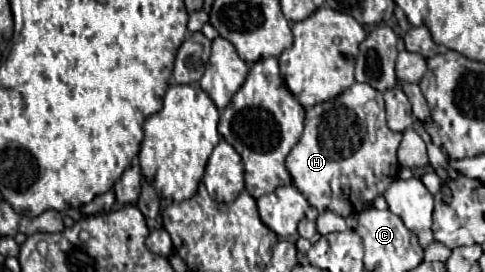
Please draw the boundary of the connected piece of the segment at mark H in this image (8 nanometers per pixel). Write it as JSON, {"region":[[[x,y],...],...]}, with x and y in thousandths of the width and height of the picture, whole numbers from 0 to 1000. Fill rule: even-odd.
{"region":[[[732,301],[724,324],[703,338],[695,360],[662,375],[633,404],[629,426],[629,478],[621,493],[621,515],[604,537],[604,551],[592,574],[592,625],[608,669],[608,684],[621,699],[621,713],[633,728],[641,757],[649,757],[658,779],[687,772],[703,794],[728,794],[740,787],[761,735],[786,721],[806,669],[823,640],[823,596],[819,596],[819,544],[827,522],[827,493],[798,471],[794,449],[794,404],[790,404],[790,346],[765,324],[761,309]],[[773,375],[777,412],[757,426],[757,382]]]}

